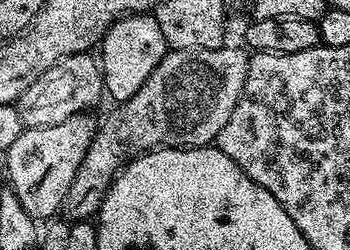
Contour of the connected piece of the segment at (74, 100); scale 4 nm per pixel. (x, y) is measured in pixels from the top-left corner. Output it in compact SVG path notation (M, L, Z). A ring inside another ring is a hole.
M83 53L69 55L60 60L48 73L44 73L28 89L24 89L22 96L18 98L18 116L26 127L47 127L48 125L60 125L60 121L68 121L68 117L89 112L89 107L98 103L102 95L103 68L93 54Z

